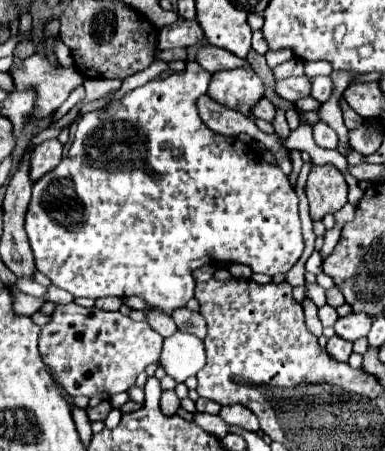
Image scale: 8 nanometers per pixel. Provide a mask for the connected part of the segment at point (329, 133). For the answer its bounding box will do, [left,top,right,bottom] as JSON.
[313,124,339,149]

